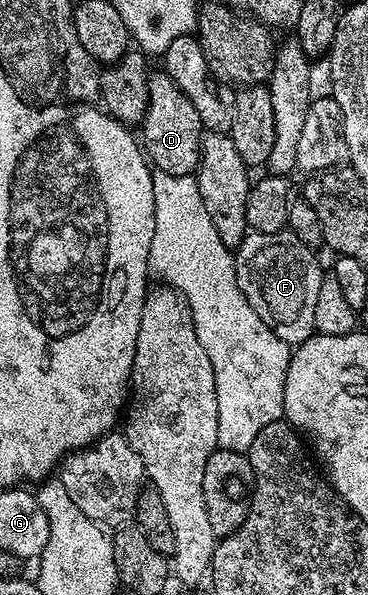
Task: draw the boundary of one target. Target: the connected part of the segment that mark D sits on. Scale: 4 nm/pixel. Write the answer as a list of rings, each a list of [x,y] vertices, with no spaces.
[[[156,72],[149,82],[149,103],[141,122],[141,148],[150,164],[155,169],[169,175],[186,177],[199,168],[199,149],[203,146],[204,127],[201,115],[189,103],[189,95],[173,83],[166,72]]]

